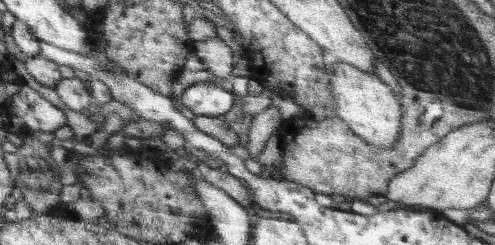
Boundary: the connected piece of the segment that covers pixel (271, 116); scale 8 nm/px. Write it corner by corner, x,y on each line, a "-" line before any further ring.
273,105
268,106
252,118
250,124
250,140
248,140
248,160
256,162
256,157
259,156
263,150
266,141
270,139
270,135
276,132
281,127
283,119
279,108

